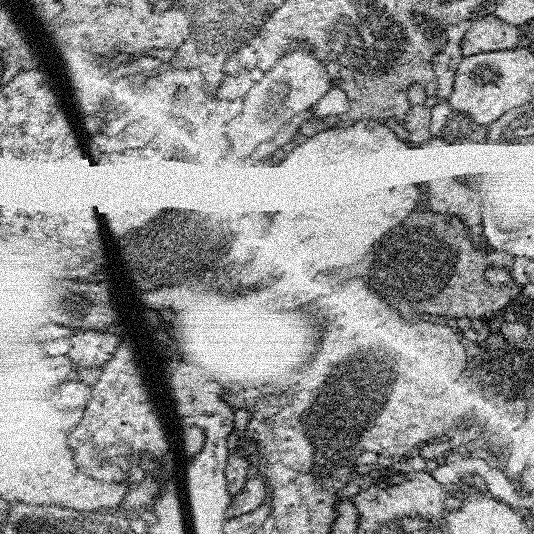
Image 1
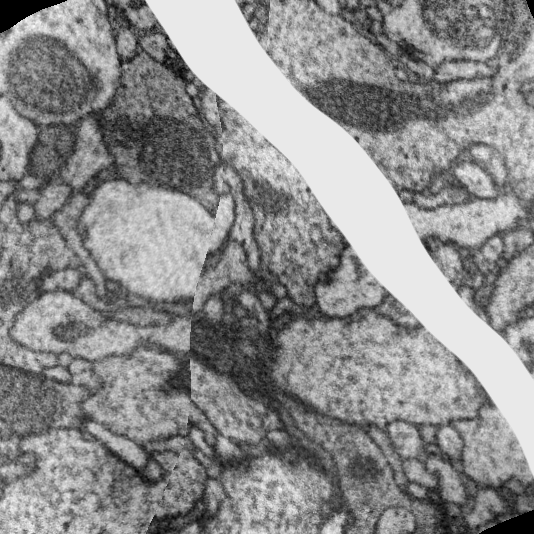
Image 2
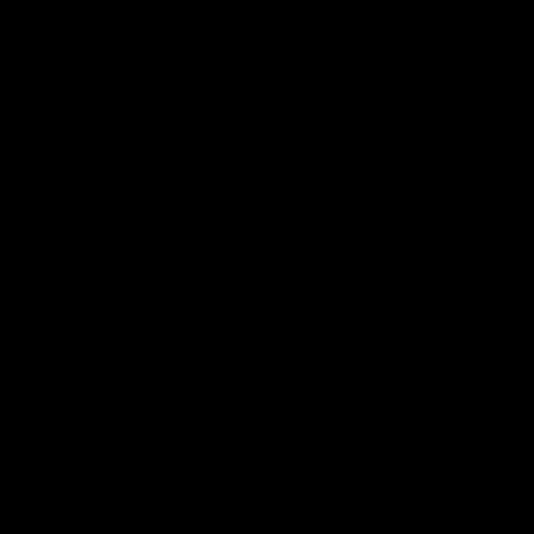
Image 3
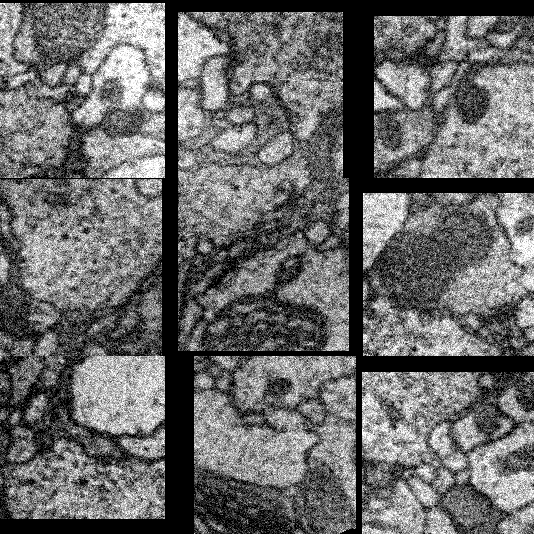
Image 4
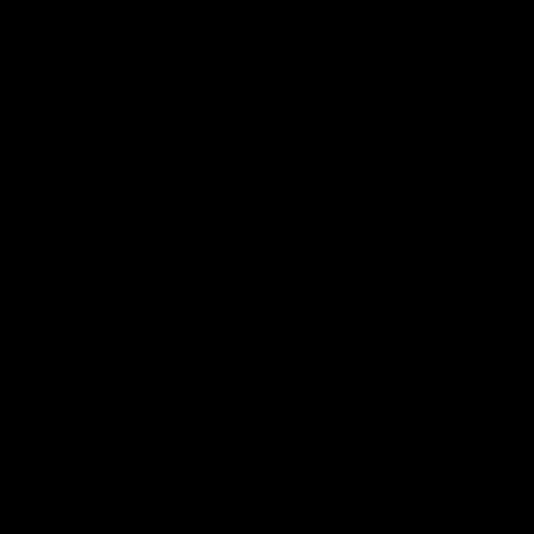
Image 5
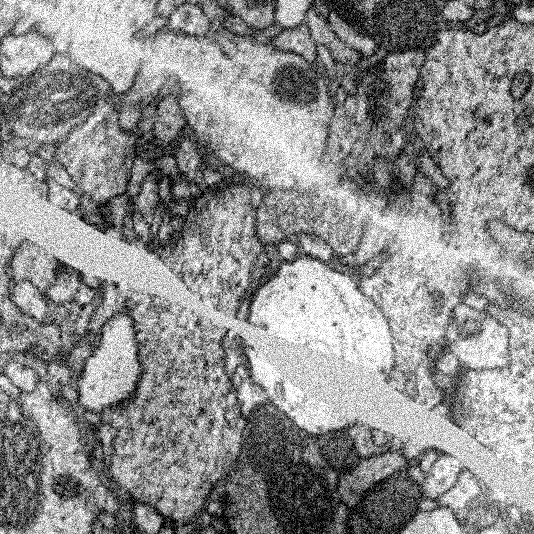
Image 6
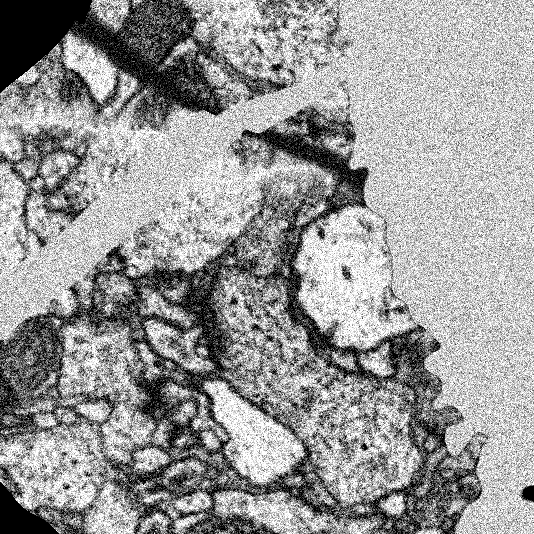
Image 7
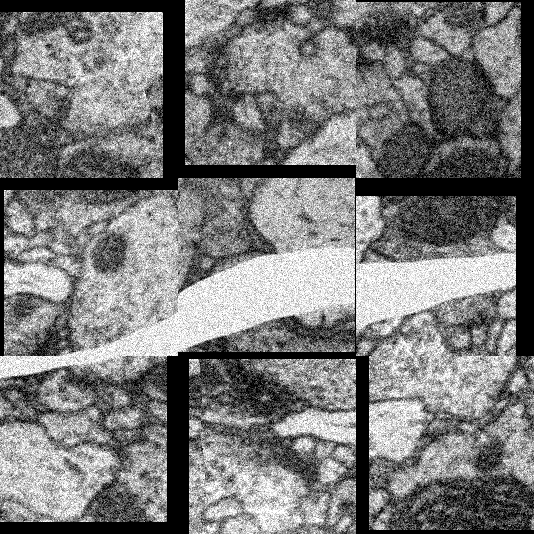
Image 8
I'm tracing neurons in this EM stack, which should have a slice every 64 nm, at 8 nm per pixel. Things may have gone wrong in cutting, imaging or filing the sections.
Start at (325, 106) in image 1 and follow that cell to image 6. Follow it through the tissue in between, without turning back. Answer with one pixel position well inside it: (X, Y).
(446, 364)

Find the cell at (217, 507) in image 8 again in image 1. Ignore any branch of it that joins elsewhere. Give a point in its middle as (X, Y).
(251, 499)

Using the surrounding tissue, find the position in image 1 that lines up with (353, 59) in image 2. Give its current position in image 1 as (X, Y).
(402, 421)

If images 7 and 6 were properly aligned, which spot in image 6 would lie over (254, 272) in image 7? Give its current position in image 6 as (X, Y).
(254, 226)

